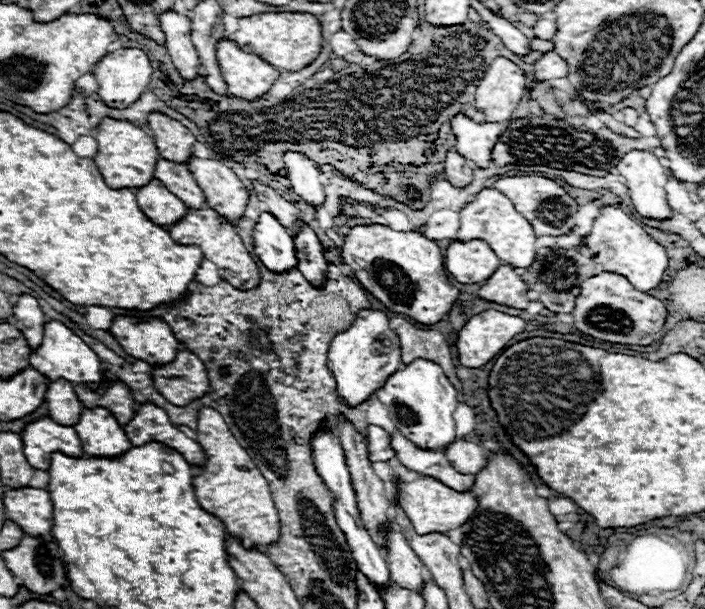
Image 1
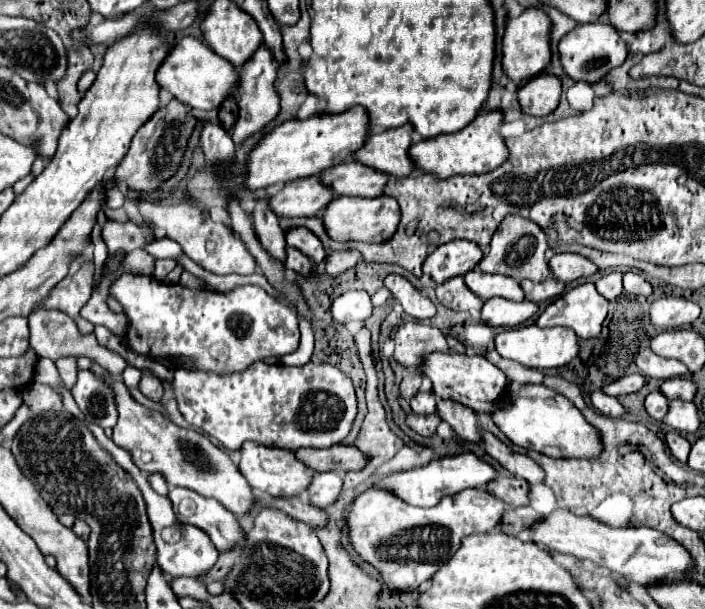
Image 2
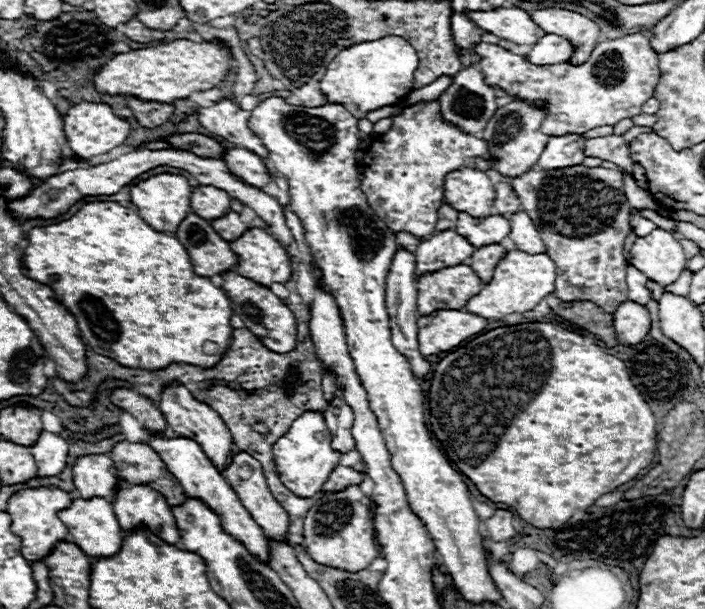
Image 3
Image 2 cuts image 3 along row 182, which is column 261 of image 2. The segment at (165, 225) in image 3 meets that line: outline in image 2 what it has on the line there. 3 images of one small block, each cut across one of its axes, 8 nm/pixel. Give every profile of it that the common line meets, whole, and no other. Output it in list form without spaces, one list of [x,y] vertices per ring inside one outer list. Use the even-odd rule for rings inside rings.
[[[356,106],[344,114],[312,116],[306,120],[288,120],[268,132],[248,154],[244,188],[250,192],[268,188],[272,184],[286,184],[298,178],[320,174],[340,162],[346,162],[368,138],[368,116],[364,108]]]

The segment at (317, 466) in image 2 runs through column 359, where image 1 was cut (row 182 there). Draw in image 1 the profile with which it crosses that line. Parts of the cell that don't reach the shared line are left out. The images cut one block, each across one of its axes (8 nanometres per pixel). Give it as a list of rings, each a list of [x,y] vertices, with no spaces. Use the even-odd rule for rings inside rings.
[[[450,150],[444,162],[444,178],[456,188],[464,188],[472,182],[472,164],[456,150]]]

